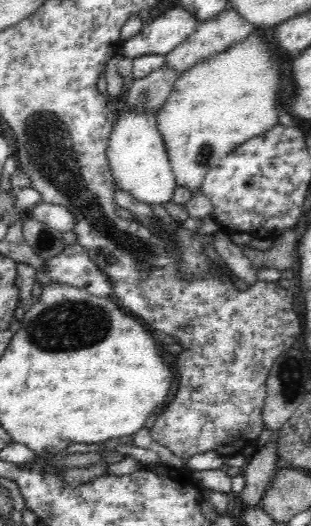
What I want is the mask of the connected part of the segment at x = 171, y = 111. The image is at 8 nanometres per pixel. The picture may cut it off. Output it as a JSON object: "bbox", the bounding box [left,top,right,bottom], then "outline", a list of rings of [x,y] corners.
{"bbox":[155,33,280,194],"outline":[[[254,33],[234,44],[226,52],[218,53],[180,74],[173,91],[159,108],[155,119],[162,135],[175,183],[193,194],[201,190],[208,170],[243,142],[270,130],[278,124],[278,94],[280,94],[280,61],[272,53],[268,36]]]}

